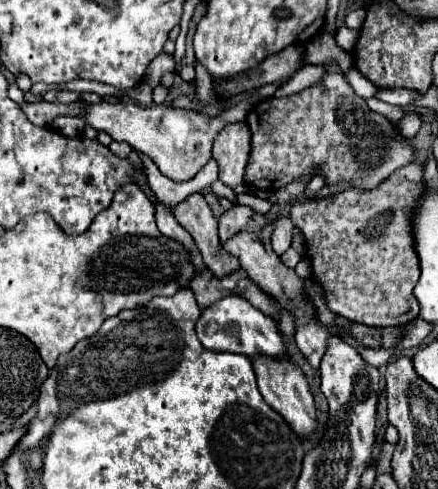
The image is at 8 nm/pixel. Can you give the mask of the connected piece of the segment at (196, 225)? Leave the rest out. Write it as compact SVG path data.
M191 194L185 202L173 208L173 214L181 226L187 228L187 232L193 236L197 248L203 254L203 260L207 268L215 276L229 276L231 272L239 270L239 260L227 254L221 248L221 242L215 234L215 220L213 212L207 206L205 198L201 194Z

